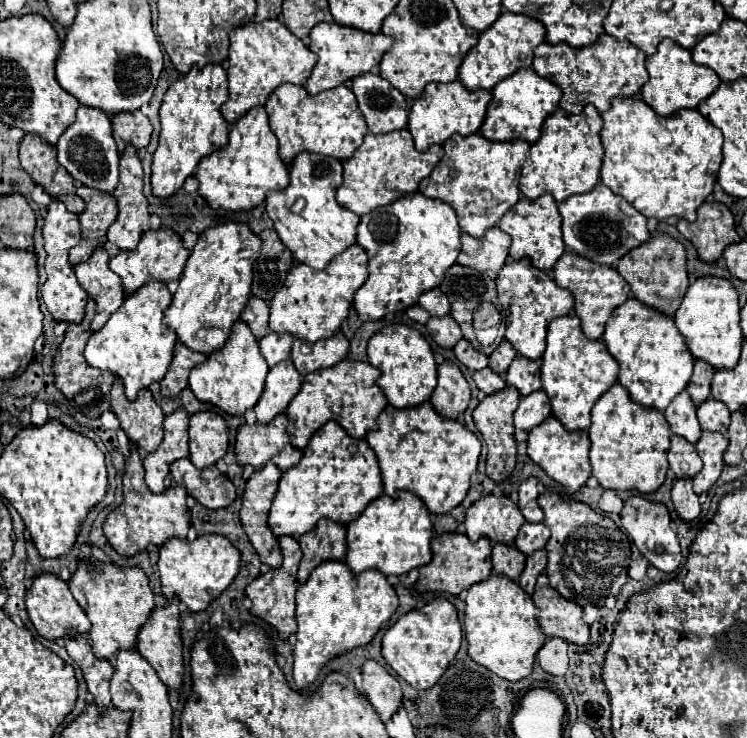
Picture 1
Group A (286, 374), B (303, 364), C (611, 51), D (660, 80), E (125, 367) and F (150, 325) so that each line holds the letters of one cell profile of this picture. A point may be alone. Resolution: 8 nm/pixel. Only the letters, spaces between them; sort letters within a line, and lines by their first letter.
A
B
C
D
E F

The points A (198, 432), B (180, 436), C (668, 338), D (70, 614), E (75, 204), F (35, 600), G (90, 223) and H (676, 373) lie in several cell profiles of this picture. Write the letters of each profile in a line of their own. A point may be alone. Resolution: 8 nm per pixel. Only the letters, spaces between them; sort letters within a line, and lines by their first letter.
A
B
C H
D F
E
G

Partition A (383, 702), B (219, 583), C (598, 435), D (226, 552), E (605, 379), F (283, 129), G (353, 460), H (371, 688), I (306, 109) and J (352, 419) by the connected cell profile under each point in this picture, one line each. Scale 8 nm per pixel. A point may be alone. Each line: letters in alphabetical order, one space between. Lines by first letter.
A H
B D
C
E
F I
G
J

